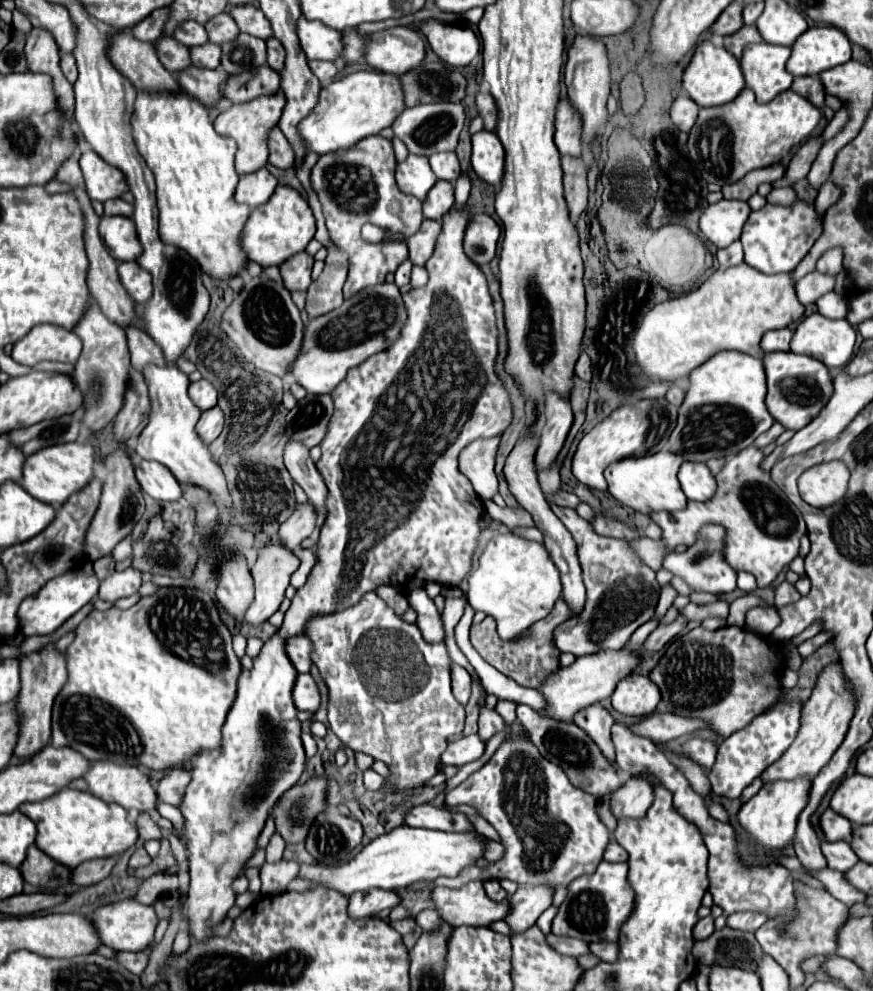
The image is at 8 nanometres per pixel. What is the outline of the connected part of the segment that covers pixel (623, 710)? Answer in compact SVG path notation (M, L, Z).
M630 674L628 678L624 678L612 694L614 710L626 716L648 716L656 710L658 702L658 686L648 676L640 674Z

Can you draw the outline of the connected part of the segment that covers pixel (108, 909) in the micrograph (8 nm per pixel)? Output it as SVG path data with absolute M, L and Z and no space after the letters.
M122 900L122 902L102 906L90 918L100 934L100 940L118 952L122 952L122 950L128 950L128 952L146 950L154 942L154 932L158 926L158 916L154 912L154 906L144 906L136 900Z

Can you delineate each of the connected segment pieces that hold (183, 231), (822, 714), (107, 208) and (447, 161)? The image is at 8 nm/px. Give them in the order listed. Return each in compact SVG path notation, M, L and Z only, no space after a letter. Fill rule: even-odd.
M138 92L134 114L132 114L132 132L136 148L148 168L156 178L156 196L160 210L160 238L164 244L178 246L198 260L202 272L210 274L216 280L230 280L238 276L246 264L248 256L240 246L240 232L250 216L246 204L234 200L234 188L238 184L238 174L234 170L236 144L230 138L216 134L210 112L196 98L178 92L178 94L146 94Z
M836 660L818 674L816 686L802 708L802 718L800 718L802 724L798 728L796 740L778 758L778 762L774 762L770 768L766 768L766 772L762 772L762 780L764 782L794 780L798 776L814 778L828 764L832 754L842 744L852 716L854 716L854 692L850 692L842 664L840 664L840 660Z
M114 198L114 200L106 200L104 202L104 214L106 216L116 216L116 214L132 216L132 212L134 212L134 206L124 202L122 198Z
M438 152L430 156L430 166L440 180L454 182L460 176L460 162L456 152Z

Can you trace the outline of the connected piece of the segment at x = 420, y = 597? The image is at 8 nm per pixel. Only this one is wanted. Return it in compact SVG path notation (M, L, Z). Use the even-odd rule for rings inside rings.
M414 590L408 594L408 602L410 606L418 612L418 628L424 636L426 642L444 642L446 640L446 632L444 632L444 624L440 618L440 612L436 610L434 602L426 596L424 590Z

